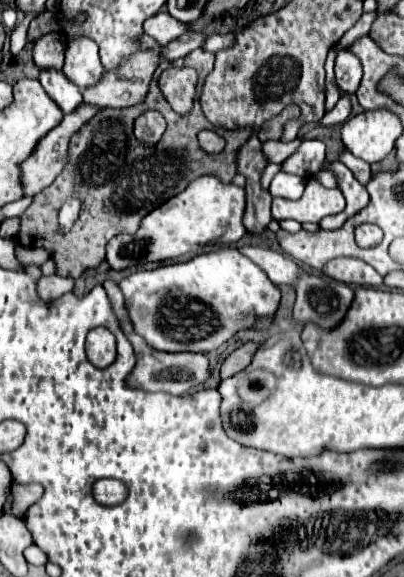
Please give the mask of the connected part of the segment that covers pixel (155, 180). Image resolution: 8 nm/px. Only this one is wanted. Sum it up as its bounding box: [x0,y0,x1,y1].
[16,79,250,279]

